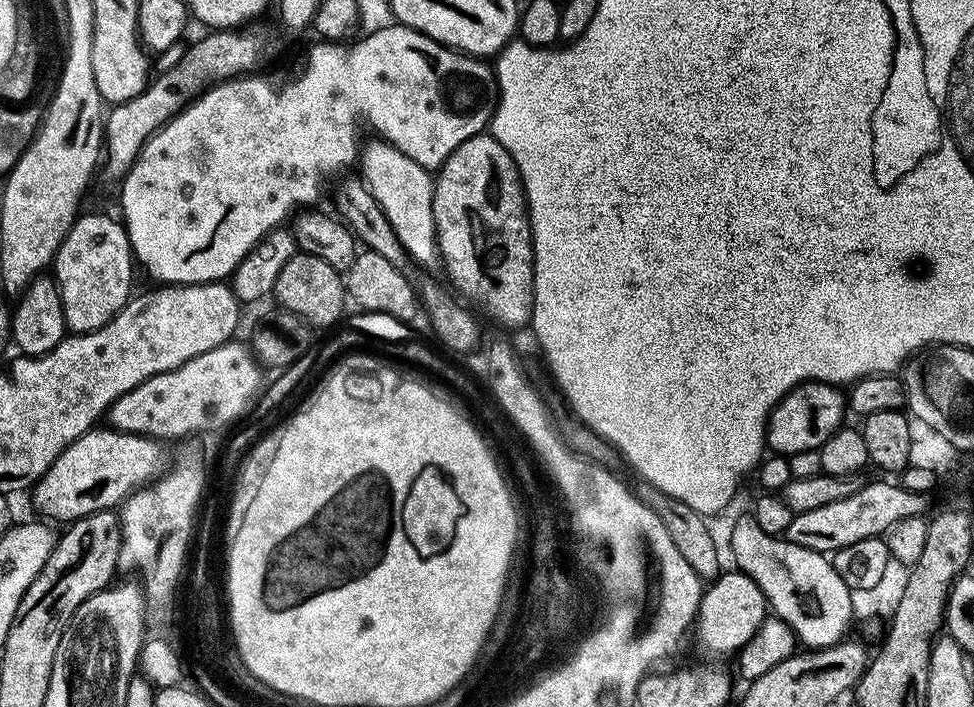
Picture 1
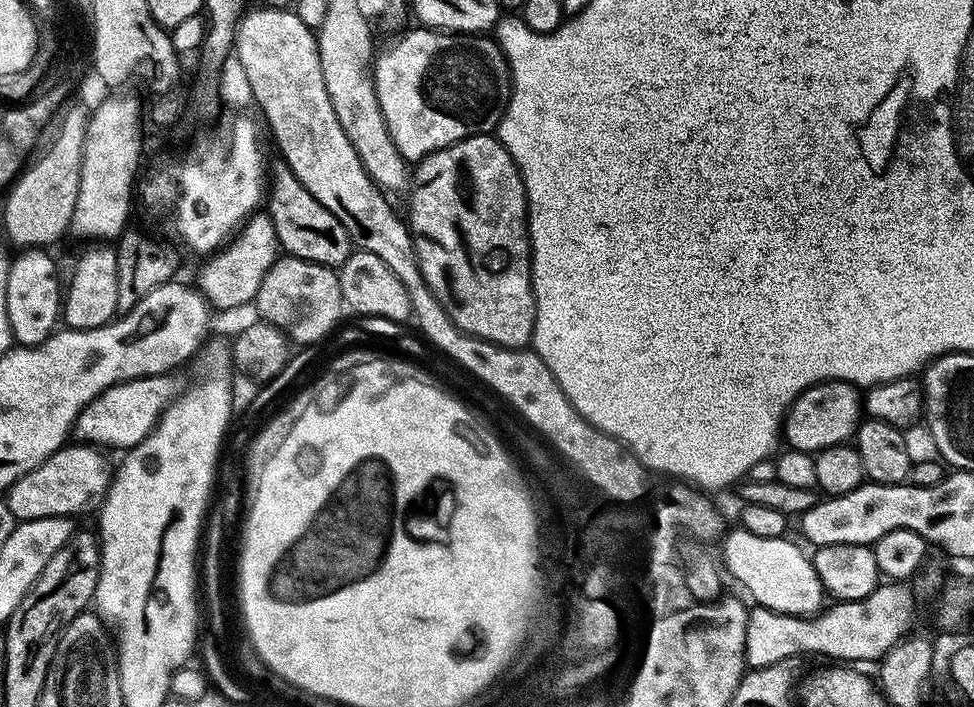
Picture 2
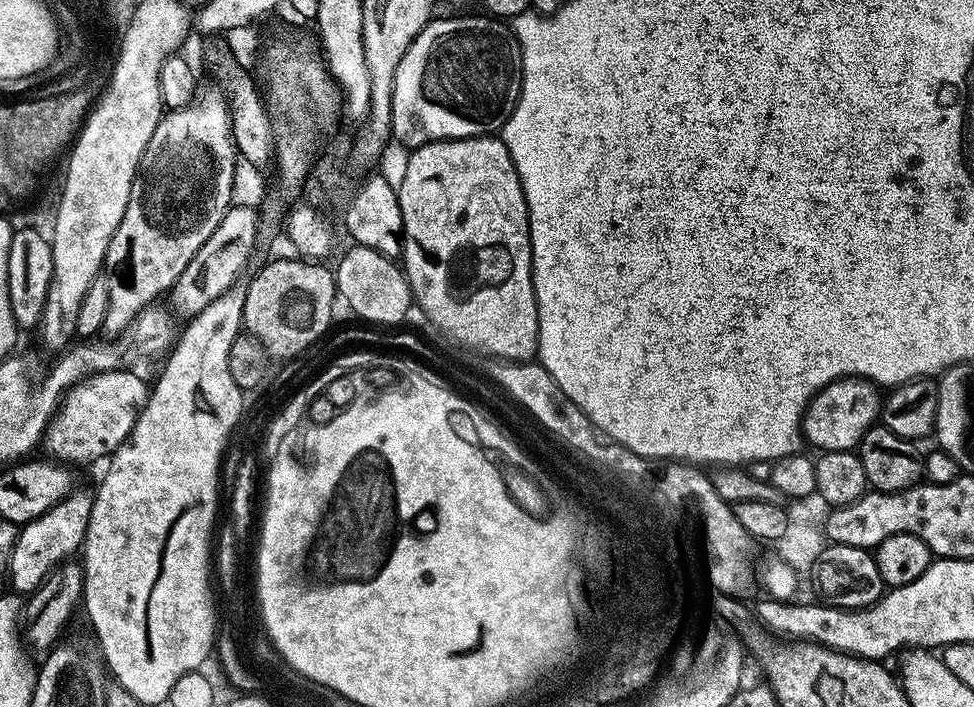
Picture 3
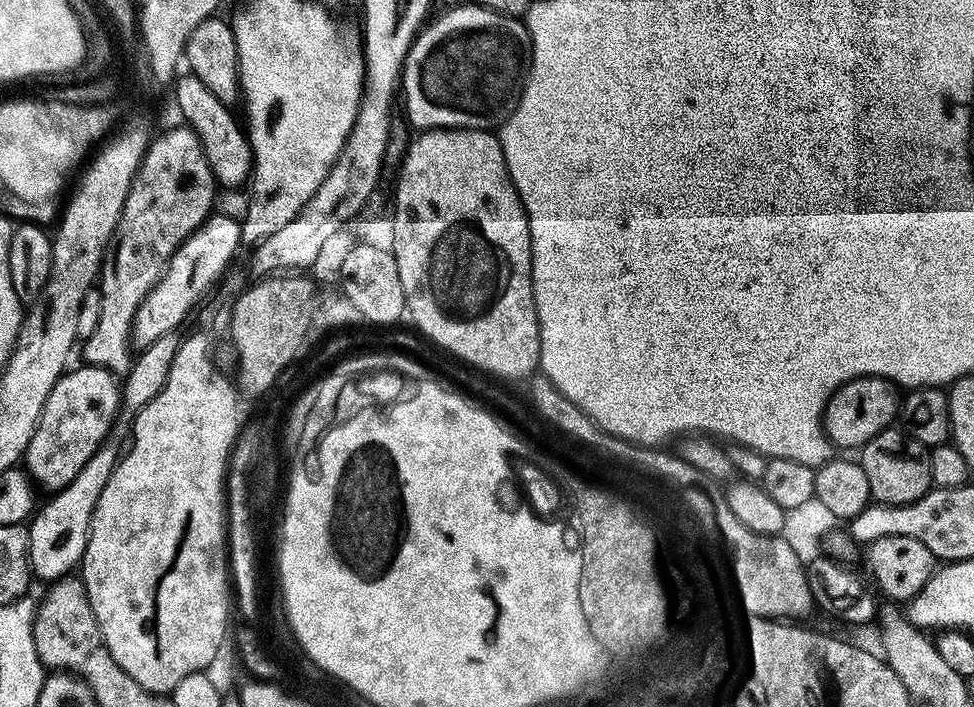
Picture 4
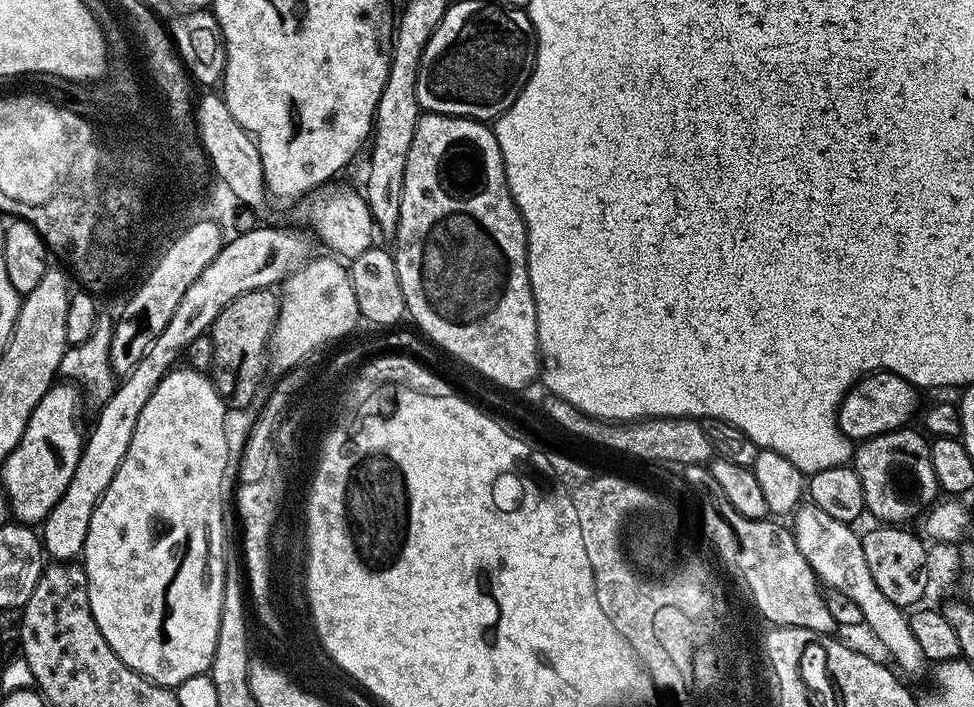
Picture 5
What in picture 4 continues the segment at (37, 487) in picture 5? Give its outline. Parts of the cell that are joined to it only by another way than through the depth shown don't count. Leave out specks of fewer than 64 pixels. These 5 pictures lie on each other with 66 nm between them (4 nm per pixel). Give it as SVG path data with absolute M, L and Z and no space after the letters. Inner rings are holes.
M83 367L77 372L69 371L56 383L44 407L38 430L28 447L26 471L43 491L44 488L48 491L48 494L55 494L68 488L70 482L74 482L74 478L78 478L78 474L82 474L86 462L90 462L90 458L94 458L98 454L98 450L109 443L108 431L115 426L116 419L122 416L121 381L113 376L107 368Z

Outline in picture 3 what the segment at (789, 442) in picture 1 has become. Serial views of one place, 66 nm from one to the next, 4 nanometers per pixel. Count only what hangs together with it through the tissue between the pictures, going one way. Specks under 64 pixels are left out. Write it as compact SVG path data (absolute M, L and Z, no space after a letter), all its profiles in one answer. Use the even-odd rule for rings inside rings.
M836 380L816 395L804 416L802 435L809 445L817 444L821 453L856 452L864 435L877 427L882 416L882 392L871 380Z

